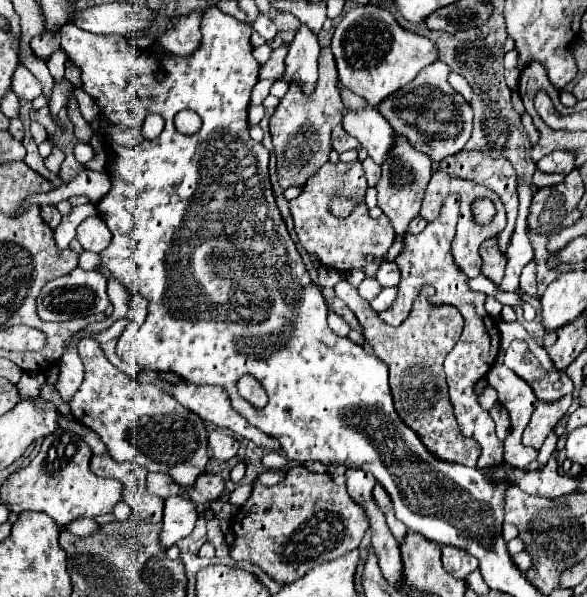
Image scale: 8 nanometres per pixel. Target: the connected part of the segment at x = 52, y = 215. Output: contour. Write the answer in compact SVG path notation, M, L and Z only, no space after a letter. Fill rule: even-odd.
M55 205L42 207L41 216L52 230L55 230L62 220L62 215L59 213Z

